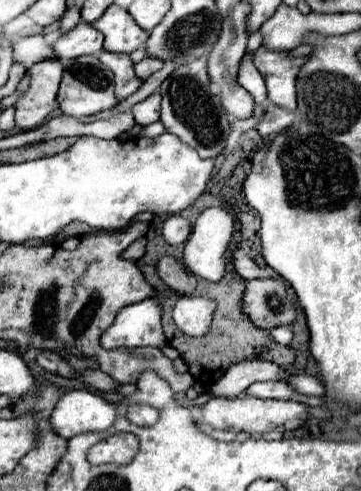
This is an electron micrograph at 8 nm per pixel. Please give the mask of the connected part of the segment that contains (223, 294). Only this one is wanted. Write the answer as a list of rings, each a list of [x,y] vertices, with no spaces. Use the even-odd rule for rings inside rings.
[[[229,267],[227,275],[217,283],[209,283],[209,281],[199,279],[199,287],[195,289],[195,295],[215,299],[217,301],[217,311],[215,311],[215,317],[213,317],[213,327],[207,335],[189,337],[189,335],[181,333],[181,357],[189,365],[189,373],[193,375],[193,379],[197,383],[203,381],[205,387],[217,383],[217,379],[231,367],[231,363],[253,359],[257,345],[269,347],[271,351],[263,353],[263,357],[275,361],[277,365],[287,367],[287,365],[295,363],[295,351],[291,347],[275,343],[269,331],[253,327],[253,323],[249,323],[249,317],[245,313],[241,313],[241,295],[243,295],[243,291],[245,291],[245,279],[241,279],[241,275],[237,275],[237,271],[233,267]],[[197,371],[209,373],[209,375],[197,375]]]

